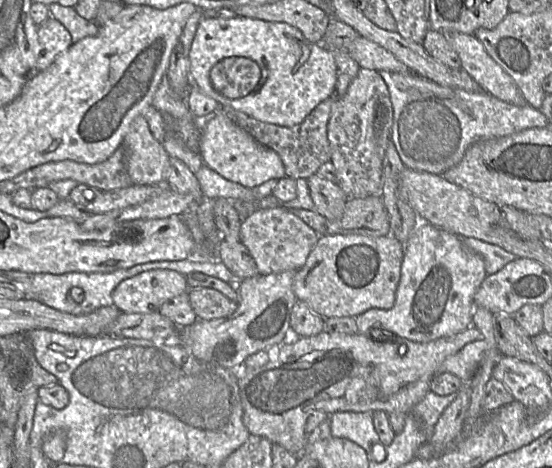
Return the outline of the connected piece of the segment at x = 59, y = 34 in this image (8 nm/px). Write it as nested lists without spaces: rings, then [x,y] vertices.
[[[53,17],[38,25],[39,53],[35,66],[39,71],[49,67],[55,59],[72,44],[72,38],[65,26]]]

